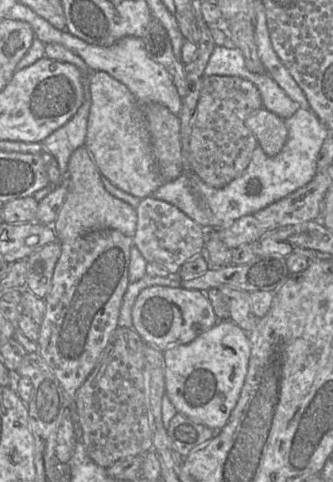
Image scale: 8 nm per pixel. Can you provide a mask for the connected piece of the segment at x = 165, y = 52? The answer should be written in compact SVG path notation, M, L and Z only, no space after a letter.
M151 17L148 32L142 39L148 56L169 72L183 98L186 95L185 64L174 54L169 35L158 19Z

